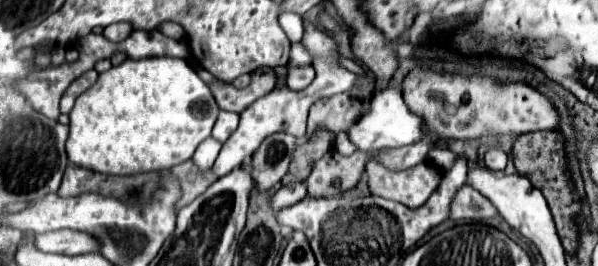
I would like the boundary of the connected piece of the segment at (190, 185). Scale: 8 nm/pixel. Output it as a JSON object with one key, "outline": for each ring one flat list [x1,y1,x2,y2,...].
{"outline":[[186,161,178,167,172,167,172,171,180,177,182,181,182,199,178,203,178,207,184,207,188,205,190,201,194,201,202,191,208,189,208,185,216,179,216,175,210,171,208,175,202,175,194,165,192,161]]}

